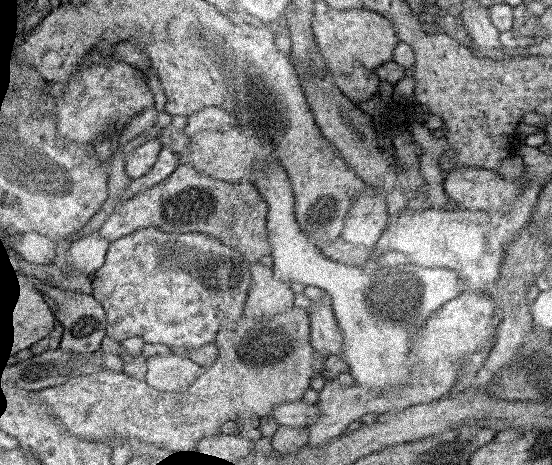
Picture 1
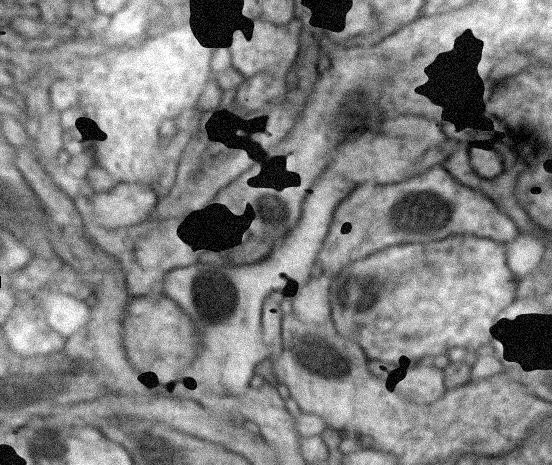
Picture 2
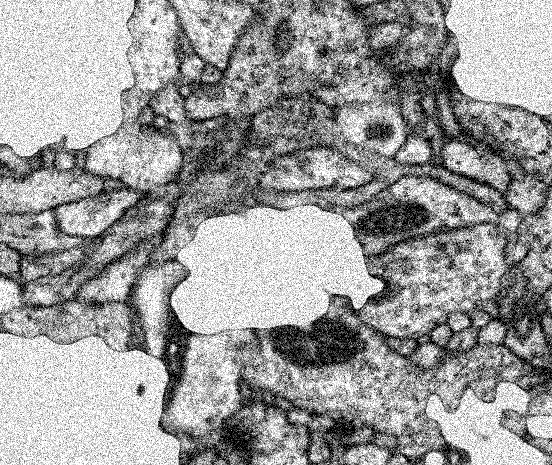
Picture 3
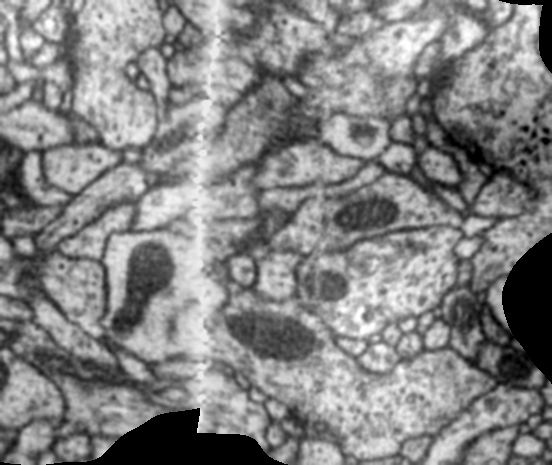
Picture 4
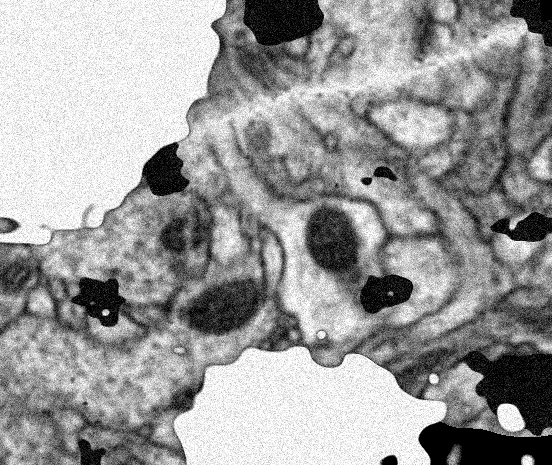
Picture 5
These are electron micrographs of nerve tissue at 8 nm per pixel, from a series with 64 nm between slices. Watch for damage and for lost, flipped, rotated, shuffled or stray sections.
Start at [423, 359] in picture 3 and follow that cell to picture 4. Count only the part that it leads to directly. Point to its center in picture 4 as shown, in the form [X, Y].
[377, 358]

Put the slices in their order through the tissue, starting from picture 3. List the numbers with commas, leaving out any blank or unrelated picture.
3, 4, 5, 2, 1

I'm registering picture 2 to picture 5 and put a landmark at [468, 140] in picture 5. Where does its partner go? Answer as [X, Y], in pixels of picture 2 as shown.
[79, 226]

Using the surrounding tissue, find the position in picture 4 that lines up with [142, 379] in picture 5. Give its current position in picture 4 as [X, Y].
[353, 411]

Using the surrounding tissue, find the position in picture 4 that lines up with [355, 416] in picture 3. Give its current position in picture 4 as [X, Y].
[309, 410]

